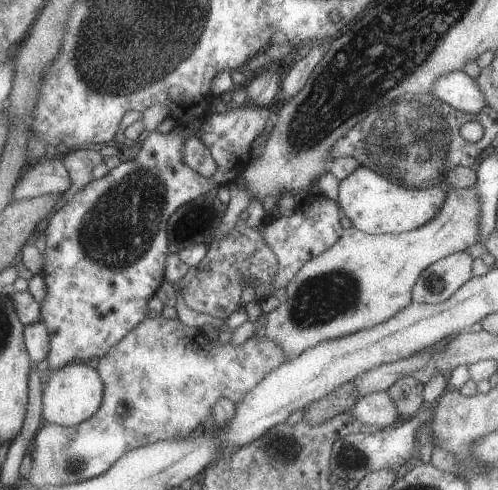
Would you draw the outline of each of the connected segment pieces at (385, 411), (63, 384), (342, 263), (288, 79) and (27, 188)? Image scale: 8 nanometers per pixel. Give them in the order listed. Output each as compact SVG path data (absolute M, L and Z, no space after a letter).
M386 391L357 398L348 412L358 424L377 429L391 427L399 417Z
M87 362L74 363L57 370L44 388L45 423L74 426L88 420L97 413L104 397L104 384L97 370L90 368Z
M474 186L469 189L459 189L458 191L449 190L446 194L444 204L441 206L441 209L438 211L438 214L427 222L424 226L420 228L403 232L400 234L381 234L381 235L367 235L359 230L356 230L354 227L344 229L342 234L337 238L337 241L324 252L321 252L318 256L307 260L299 271L295 274L295 277L286 285L287 300L281 302L277 308L271 310L269 314L261 313L261 316L253 322L254 332L253 336L255 337L266 337L267 341L273 342L277 347L280 347L282 354L287 359L294 359L297 357L303 350L312 348L318 343L339 339L354 333L357 333L361 330L366 330L376 326L377 324L385 322L394 316L399 310L402 310L404 307L407 307L411 301L411 290L413 289L413 284L417 281L419 274L428 265L434 264L437 260L443 259L448 255L457 253L458 251L465 251L468 246L473 245L478 240L478 201L476 200L476 189Z
M321 42L313 43L310 45L311 50L307 52L305 58L297 59L295 64L289 68L289 72L285 74L285 78L280 83L279 100L287 100L289 97L293 97L301 88L305 85L309 74L313 71L313 68L319 62L321 54L325 52Z
M52 156L40 164L28 166L27 172L16 183L14 201L44 195L67 194L73 185L71 172L61 156Z

